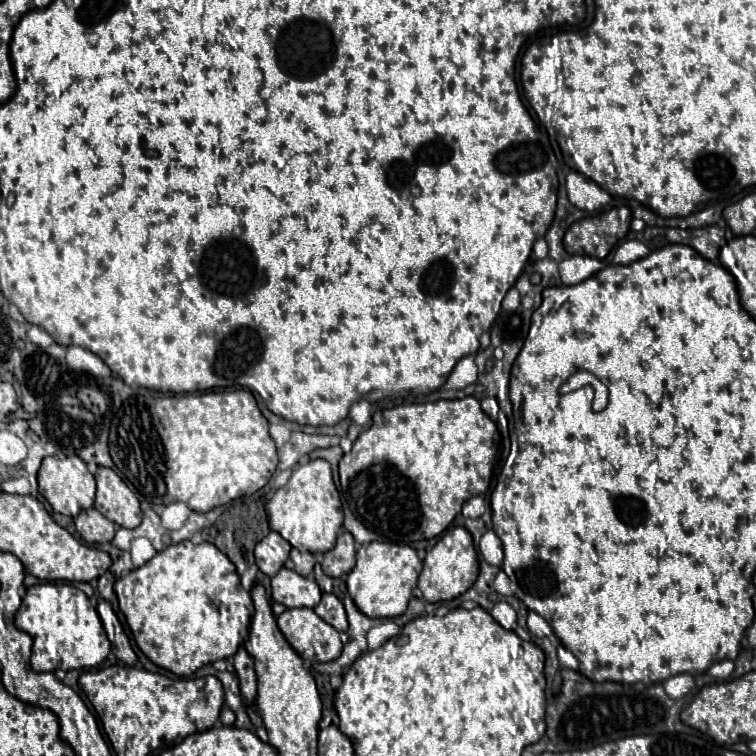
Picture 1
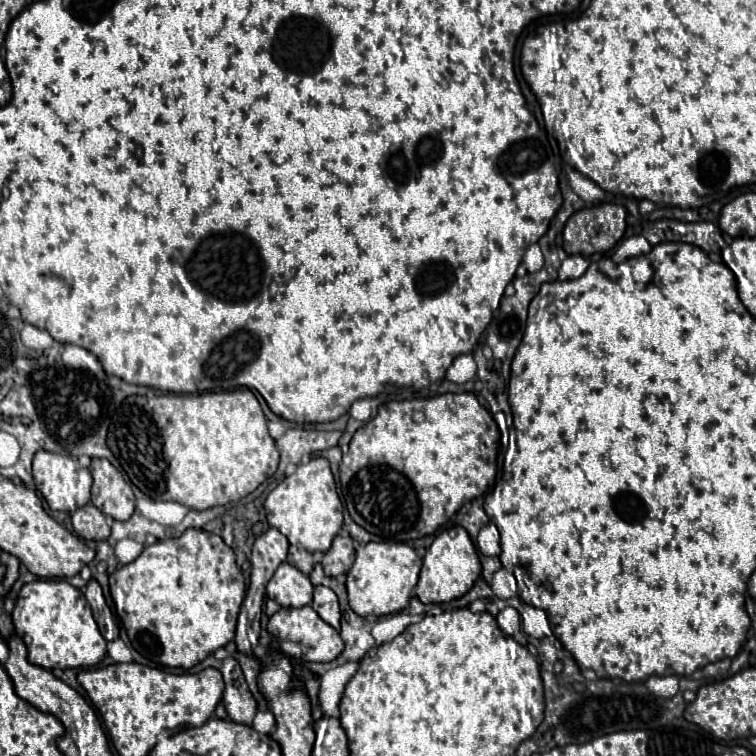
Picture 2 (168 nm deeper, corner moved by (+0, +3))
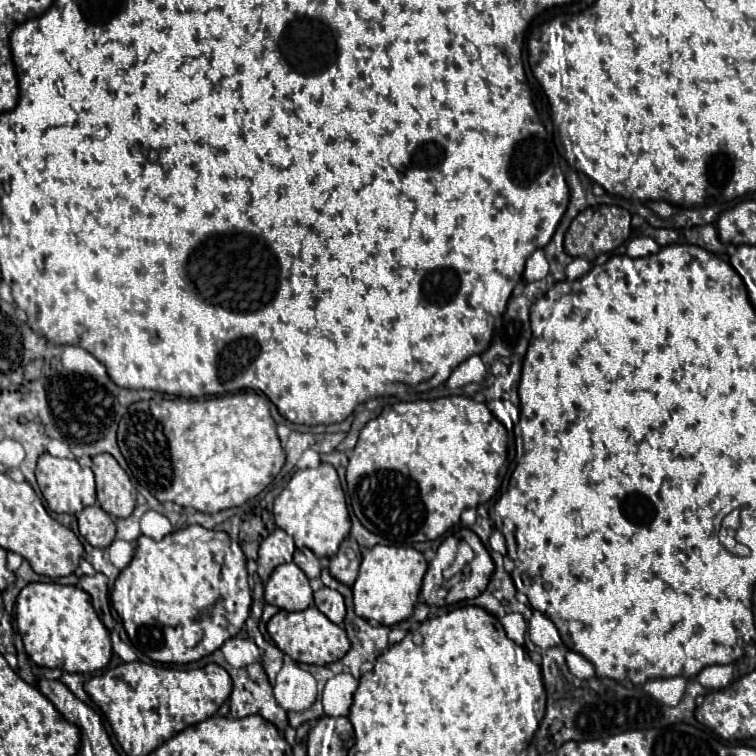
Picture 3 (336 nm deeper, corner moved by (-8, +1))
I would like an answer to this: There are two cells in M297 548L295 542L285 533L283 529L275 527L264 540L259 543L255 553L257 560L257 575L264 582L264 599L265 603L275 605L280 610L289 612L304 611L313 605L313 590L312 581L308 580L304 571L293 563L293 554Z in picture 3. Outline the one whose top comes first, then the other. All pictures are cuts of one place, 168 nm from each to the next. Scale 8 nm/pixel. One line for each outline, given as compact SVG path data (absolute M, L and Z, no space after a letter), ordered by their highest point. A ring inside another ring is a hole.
M275 527L264 540L259 543L255 553L257 560L257 575L265 583L278 565L293 562L293 554L297 548L295 542L283 529Z
M293 562L278 565L264 583L265 603L289 612L304 611L313 605L312 581Z

